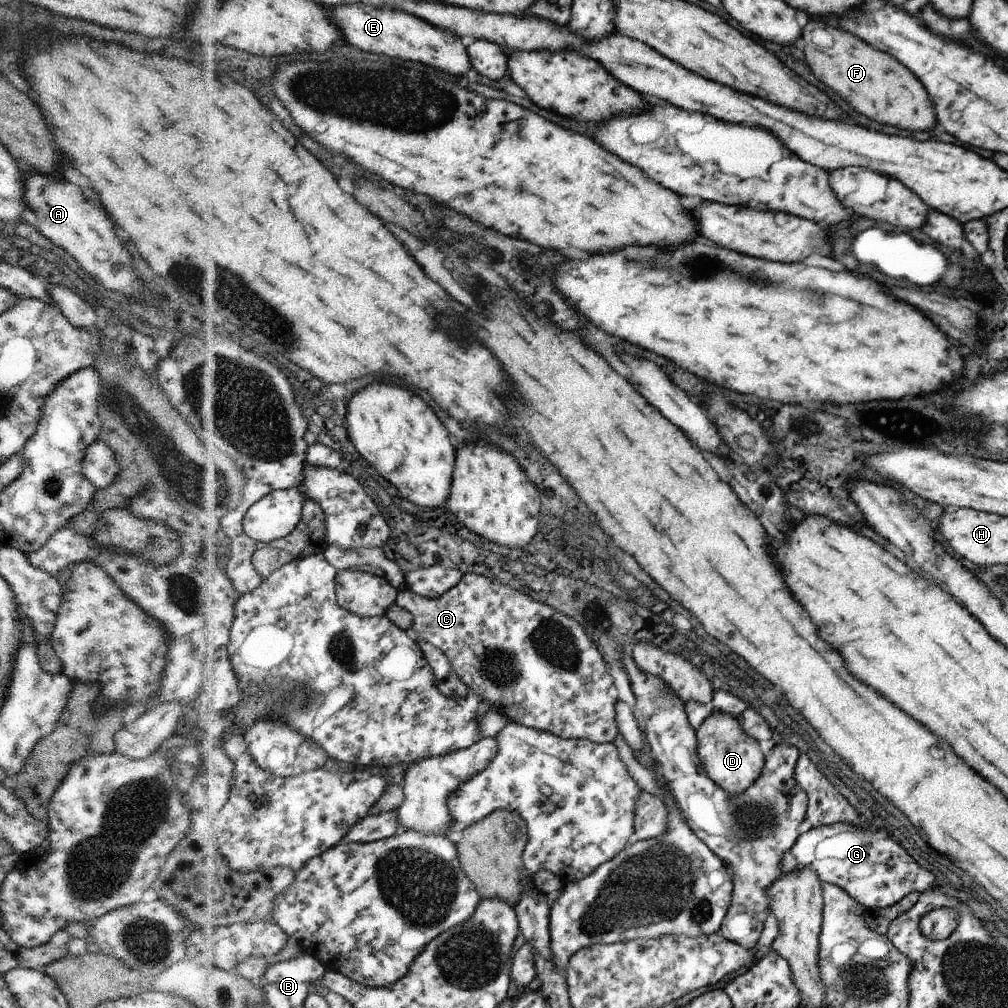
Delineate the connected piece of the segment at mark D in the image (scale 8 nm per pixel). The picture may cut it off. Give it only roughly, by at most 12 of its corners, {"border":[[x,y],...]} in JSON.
{"border":[[712,711],[698,728],[704,770],[729,793],[763,772],[738,718]]}

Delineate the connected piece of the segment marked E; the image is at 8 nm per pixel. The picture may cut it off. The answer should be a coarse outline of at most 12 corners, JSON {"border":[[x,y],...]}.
{"border":[[328,8],[348,42],[452,76],[473,68],[452,29],[402,9]]}

